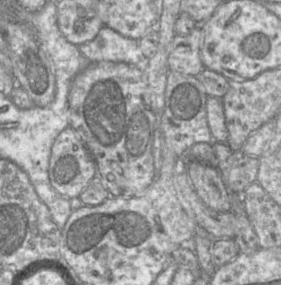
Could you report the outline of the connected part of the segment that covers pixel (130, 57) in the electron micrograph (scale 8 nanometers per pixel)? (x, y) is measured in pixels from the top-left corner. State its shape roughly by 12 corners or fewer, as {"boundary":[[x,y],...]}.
{"boundary":[[103,26],[78,48],[91,63],[149,60],[138,40]]}

